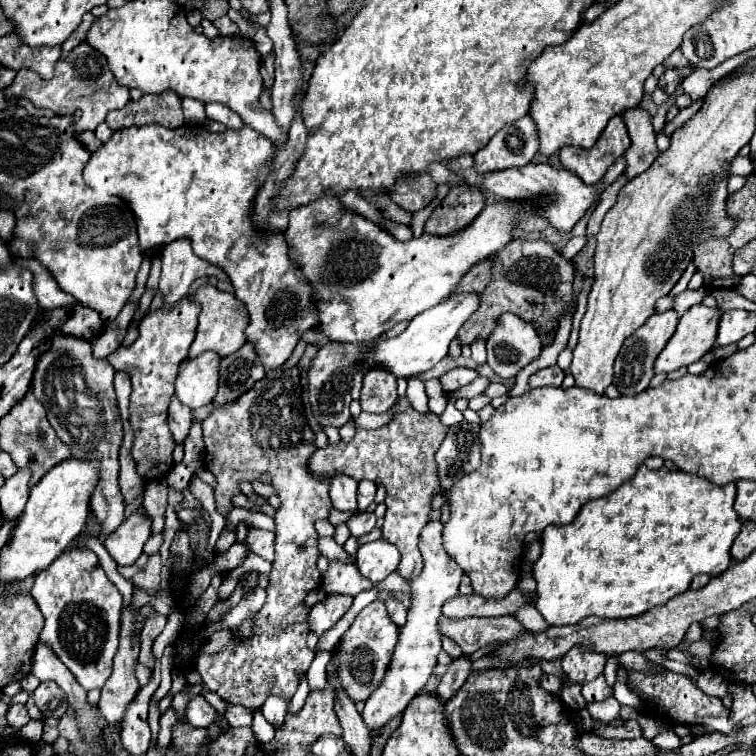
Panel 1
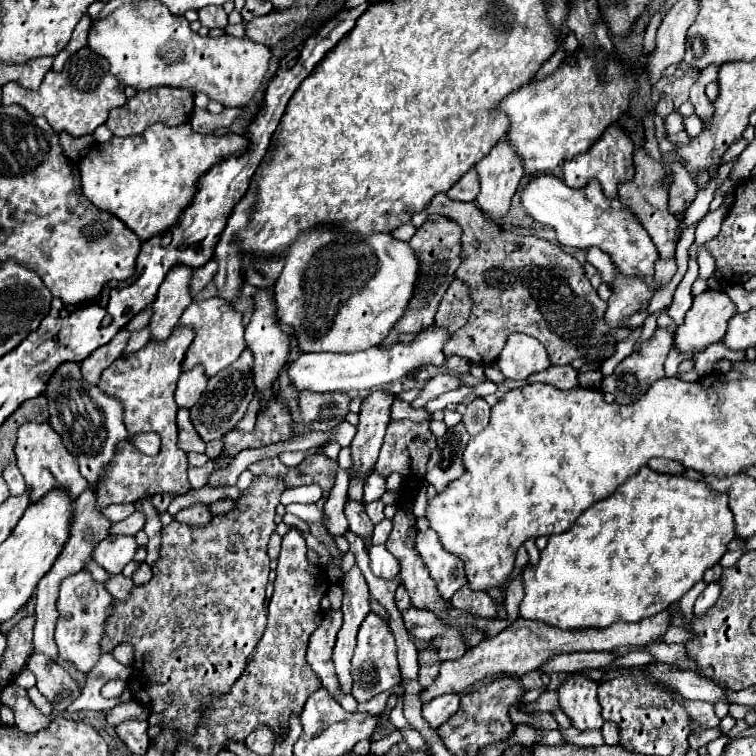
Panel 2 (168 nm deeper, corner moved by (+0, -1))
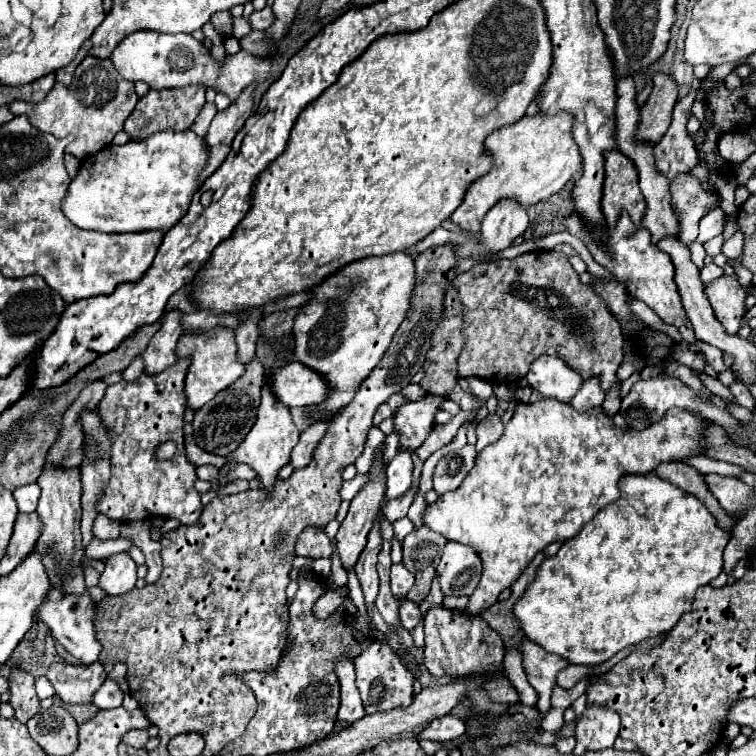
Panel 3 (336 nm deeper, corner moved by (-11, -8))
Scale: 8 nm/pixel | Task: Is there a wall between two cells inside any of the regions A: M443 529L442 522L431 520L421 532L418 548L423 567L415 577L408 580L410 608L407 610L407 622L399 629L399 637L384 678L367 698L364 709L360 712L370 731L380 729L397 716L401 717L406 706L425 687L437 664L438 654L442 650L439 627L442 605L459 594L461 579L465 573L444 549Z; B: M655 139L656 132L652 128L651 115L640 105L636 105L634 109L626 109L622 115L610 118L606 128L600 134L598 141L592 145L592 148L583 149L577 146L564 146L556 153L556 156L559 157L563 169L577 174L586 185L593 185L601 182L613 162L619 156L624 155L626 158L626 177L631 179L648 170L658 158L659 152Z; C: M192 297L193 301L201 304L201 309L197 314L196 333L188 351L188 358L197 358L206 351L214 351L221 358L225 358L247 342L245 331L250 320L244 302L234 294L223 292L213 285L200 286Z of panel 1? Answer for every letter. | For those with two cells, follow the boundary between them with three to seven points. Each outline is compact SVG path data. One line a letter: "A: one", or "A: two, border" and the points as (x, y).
A: one
B: two, border (621, 115), (630, 141), (623, 154)
C: one

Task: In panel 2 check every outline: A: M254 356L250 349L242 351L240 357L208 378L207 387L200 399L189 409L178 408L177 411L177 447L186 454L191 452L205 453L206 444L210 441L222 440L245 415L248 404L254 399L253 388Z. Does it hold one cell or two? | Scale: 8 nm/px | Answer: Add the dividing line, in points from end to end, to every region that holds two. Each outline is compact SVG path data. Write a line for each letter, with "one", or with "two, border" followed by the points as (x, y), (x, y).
A: two, border (189, 410), (188, 414), (191, 425), (206, 443)

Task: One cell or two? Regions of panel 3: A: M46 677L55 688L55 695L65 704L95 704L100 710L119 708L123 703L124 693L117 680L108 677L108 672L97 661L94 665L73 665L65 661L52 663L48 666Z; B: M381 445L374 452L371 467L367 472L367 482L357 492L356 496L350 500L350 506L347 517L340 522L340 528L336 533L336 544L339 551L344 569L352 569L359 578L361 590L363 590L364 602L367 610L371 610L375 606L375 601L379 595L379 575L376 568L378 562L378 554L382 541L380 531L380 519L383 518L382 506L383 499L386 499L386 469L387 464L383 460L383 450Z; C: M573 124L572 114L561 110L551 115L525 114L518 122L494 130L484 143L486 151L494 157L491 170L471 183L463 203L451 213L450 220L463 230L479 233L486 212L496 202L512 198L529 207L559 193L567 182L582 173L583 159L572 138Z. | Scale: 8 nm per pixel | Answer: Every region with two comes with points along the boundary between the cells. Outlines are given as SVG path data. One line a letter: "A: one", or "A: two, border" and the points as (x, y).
A: two, border (107, 676), (92, 696), (93, 702)
B: two, border (381, 511), (376, 516), (367, 534), (366, 543), (353, 569)
C: one

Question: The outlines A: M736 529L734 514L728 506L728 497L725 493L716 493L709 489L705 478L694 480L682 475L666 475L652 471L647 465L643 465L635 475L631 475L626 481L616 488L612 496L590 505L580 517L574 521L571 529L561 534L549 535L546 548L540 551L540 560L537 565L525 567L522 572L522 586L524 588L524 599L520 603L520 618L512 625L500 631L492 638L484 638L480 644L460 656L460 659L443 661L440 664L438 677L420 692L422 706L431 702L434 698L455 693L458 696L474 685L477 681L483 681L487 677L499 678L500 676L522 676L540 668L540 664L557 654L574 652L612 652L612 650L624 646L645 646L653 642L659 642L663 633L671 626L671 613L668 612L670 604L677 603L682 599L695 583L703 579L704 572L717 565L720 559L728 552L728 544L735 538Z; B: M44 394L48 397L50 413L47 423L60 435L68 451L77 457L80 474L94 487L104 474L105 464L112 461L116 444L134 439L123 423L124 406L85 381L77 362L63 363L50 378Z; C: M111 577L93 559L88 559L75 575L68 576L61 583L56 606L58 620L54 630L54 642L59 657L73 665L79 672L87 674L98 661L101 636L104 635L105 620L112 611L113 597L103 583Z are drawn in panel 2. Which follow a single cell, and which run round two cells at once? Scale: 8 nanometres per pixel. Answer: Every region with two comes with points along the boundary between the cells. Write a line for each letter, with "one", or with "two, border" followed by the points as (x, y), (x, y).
A: two, border (667, 610), (638, 622), (613, 622), (602, 629), (563, 629), (540, 620), (520, 618)
B: one
C: two, border (83, 570), (93, 579), (102, 583)

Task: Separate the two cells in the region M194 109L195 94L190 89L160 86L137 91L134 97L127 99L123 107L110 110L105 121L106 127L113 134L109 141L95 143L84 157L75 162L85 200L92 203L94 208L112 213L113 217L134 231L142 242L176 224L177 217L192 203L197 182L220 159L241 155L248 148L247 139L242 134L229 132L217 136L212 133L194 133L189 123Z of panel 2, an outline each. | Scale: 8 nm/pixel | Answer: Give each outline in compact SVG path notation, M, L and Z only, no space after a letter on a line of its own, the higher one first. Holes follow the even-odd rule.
M166 86L152 87L152 89L137 91L134 97L127 99L123 107L111 109L105 124L112 131L113 136L127 137L143 133L154 123L162 123L167 127L188 123L194 109L195 94L190 89Z
M188 122L176 127L167 127L162 123L154 123L143 133L127 137L112 136L107 142L95 143L84 157L75 162L79 171L82 196L92 203L94 208L112 213L113 217L117 217L128 229L134 231L142 242L167 231L176 224L177 217L184 208L192 203L197 182L202 175L220 159L241 155L248 148L247 139L242 134L229 132L223 136L212 133L202 135L194 133L190 125Z

